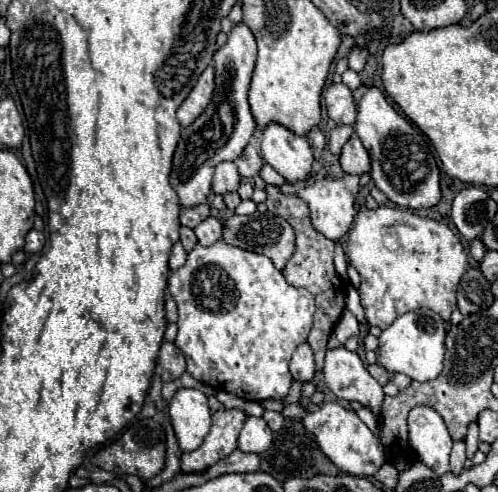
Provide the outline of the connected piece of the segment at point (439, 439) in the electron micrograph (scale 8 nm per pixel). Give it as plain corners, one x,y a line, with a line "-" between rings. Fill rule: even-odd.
415,407
409,413
409,441
417,461
443,475
449,471
451,437
441,415
431,407

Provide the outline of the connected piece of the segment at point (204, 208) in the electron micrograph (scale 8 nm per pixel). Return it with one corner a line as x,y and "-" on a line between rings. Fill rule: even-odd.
207,203
191,207
191,209
181,209
181,225
191,227
191,229
195,229
207,217
209,217
209,205

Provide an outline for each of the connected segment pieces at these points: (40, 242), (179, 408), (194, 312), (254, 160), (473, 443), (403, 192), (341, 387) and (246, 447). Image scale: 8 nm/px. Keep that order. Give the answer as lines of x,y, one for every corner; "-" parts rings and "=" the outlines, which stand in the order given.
33,229
33,231
29,231
27,237
25,237
25,247
23,247
23,251
27,251
27,253
37,253
37,251
43,249
43,245
45,245
43,233
39,233
39,231
=
183,387
173,395
169,403
169,415
179,447
183,451
197,449
211,427
207,397
199,389
=
217,241
215,245
211,247
201,247
201,245
195,245
195,249
189,253
187,257
187,263
183,267
179,267
177,271
171,273
169,277
169,291
177,303
177,309
179,309
179,321
177,321
177,327
179,327
179,333
175,337
175,345
183,351
185,359
187,359
187,373
191,373
197,381
205,383
205,385
211,385
213,389
217,391
229,391
233,395
239,395
239,397
245,397
249,401
265,401
265,399
279,399
283,395
287,395
289,391
289,385
293,383
293,377
289,373
289,359
293,355
293,351
297,349
297,345
301,345
307,335
309,335
309,329
313,325
313,313
315,313
315,301
313,301
313,295
307,291
307,289
301,289
301,287
293,287
285,281
285,277
281,275
281,271
277,271
271,263
269,257
265,255
259,255
259,253
253,253
253,251
243,251
239,247
231,247
223,241
=
247,145
245,151
235,159
235,165
237,165
241,177
251,179
251,177
255,177
259,173
259,167
263,165
263,159
261,159
259,151
253,145
=
477,423
469,425
469,433
465,437
465,445
467,445
467,457
471,459
473,453
477,451
477,445
479,445
479,427
477,427
=
371,87
357,103
355,133
371,157
371,177
375,185
399,207
429,209
441,199
439,169
425,135
401,117
385,99
381,89
=
345,347
327,351
325,357
325,385
343,401
359,401
373,415
381,413
385,399
383,387
369,375
357,353
=
247,417
239,433
239,449
245,453
263,453
269,449
273,433
263,417

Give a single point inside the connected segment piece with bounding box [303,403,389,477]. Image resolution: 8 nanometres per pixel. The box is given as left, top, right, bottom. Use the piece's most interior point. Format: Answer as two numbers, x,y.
343,437

